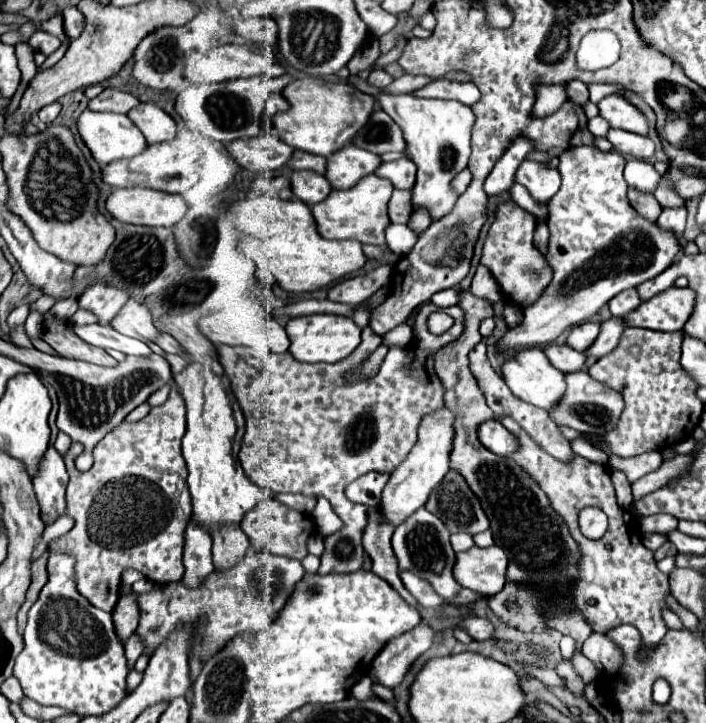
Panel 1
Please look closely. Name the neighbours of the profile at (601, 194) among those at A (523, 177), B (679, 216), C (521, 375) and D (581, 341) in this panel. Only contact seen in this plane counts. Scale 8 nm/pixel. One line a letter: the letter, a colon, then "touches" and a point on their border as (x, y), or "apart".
A: touches (559, 187)
B: touches (665, 231)
C: touches (523, 348)
D: touches (580, 322)

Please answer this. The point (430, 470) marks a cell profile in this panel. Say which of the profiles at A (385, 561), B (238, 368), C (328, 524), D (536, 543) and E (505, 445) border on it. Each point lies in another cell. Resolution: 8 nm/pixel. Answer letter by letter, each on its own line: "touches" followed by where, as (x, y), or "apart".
A: touches (382, 520)
B: touches (417, 438)
C: apart
D: touches (453, 434)
E: apart

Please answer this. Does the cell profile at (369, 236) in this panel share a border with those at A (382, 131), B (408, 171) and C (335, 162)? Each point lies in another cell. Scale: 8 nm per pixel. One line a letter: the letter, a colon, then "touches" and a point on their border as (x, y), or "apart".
A: apart
B: touches (385, 178)
C: touches (354, 184)

